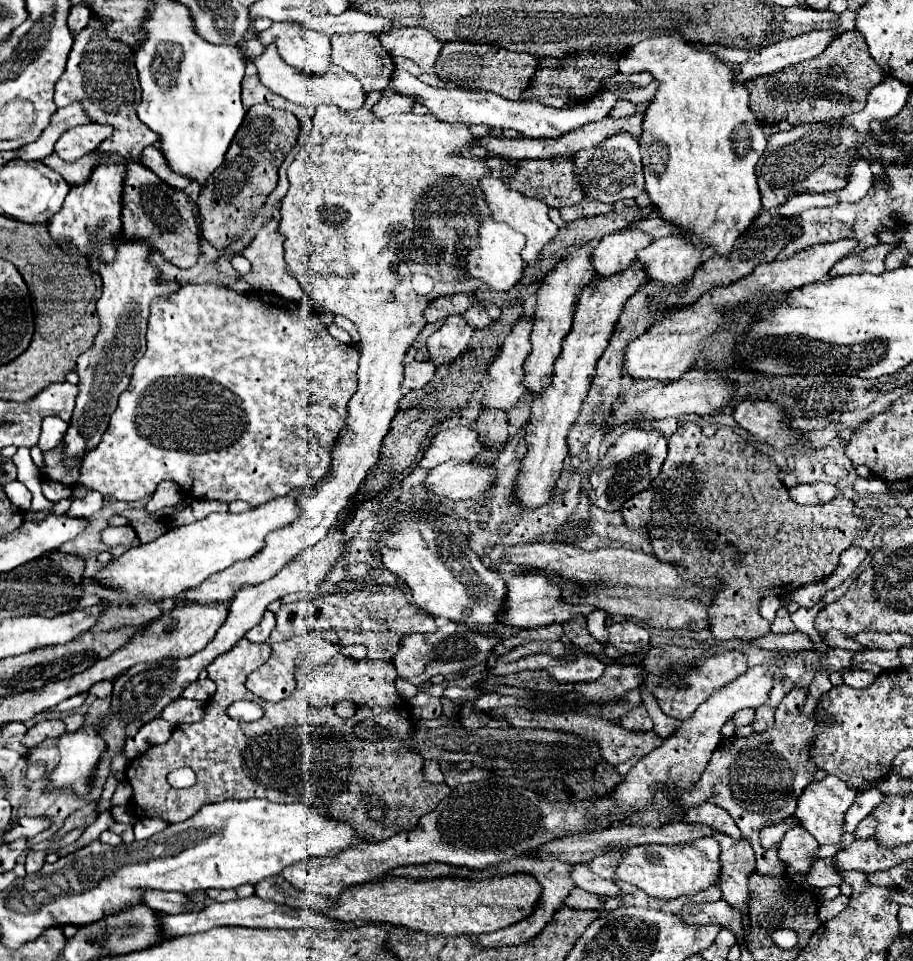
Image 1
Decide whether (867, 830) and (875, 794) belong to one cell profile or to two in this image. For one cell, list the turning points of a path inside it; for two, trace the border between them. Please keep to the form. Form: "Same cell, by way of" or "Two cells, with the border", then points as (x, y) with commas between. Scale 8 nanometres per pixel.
Two cells, with the border (853, 833), (858, 824), (868, 815), (872, 814)

